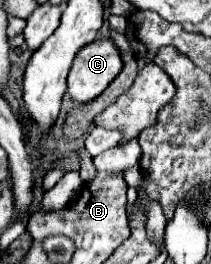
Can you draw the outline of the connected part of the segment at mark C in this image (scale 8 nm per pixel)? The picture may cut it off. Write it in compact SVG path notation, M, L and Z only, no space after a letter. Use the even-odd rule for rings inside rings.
M98 38L76 54L68 74L68 94L74 102L86 104L102 94L120 70L122 58L116 44L110 38Z

